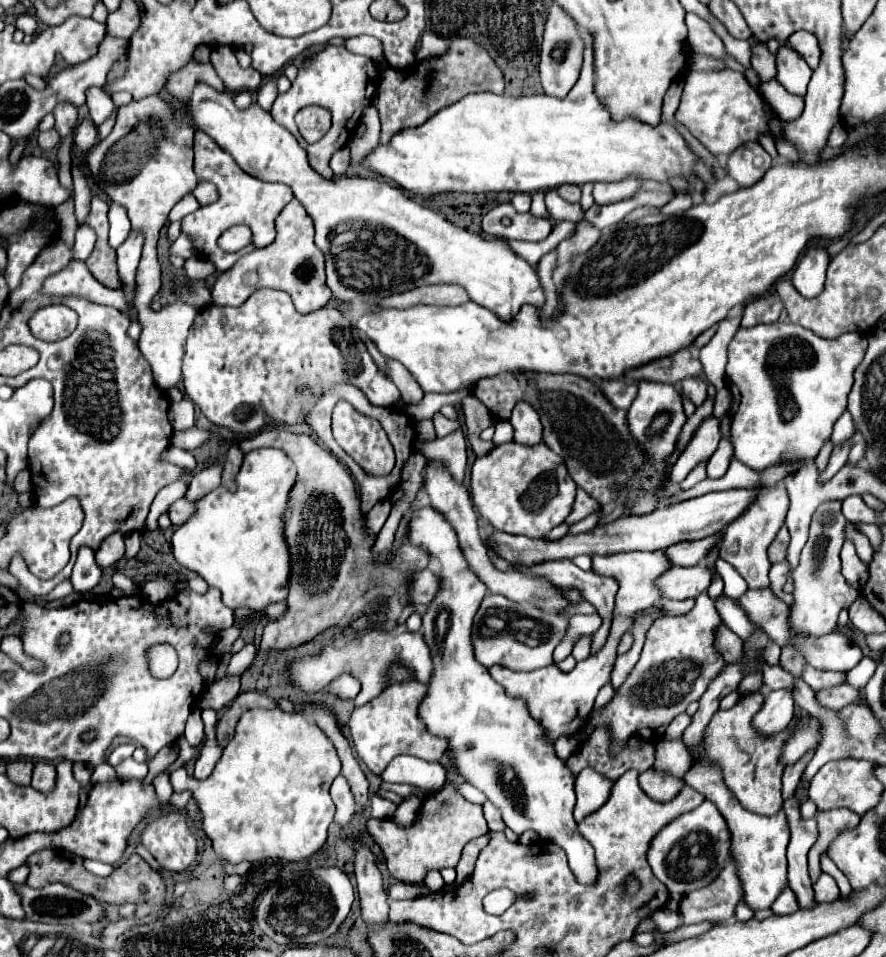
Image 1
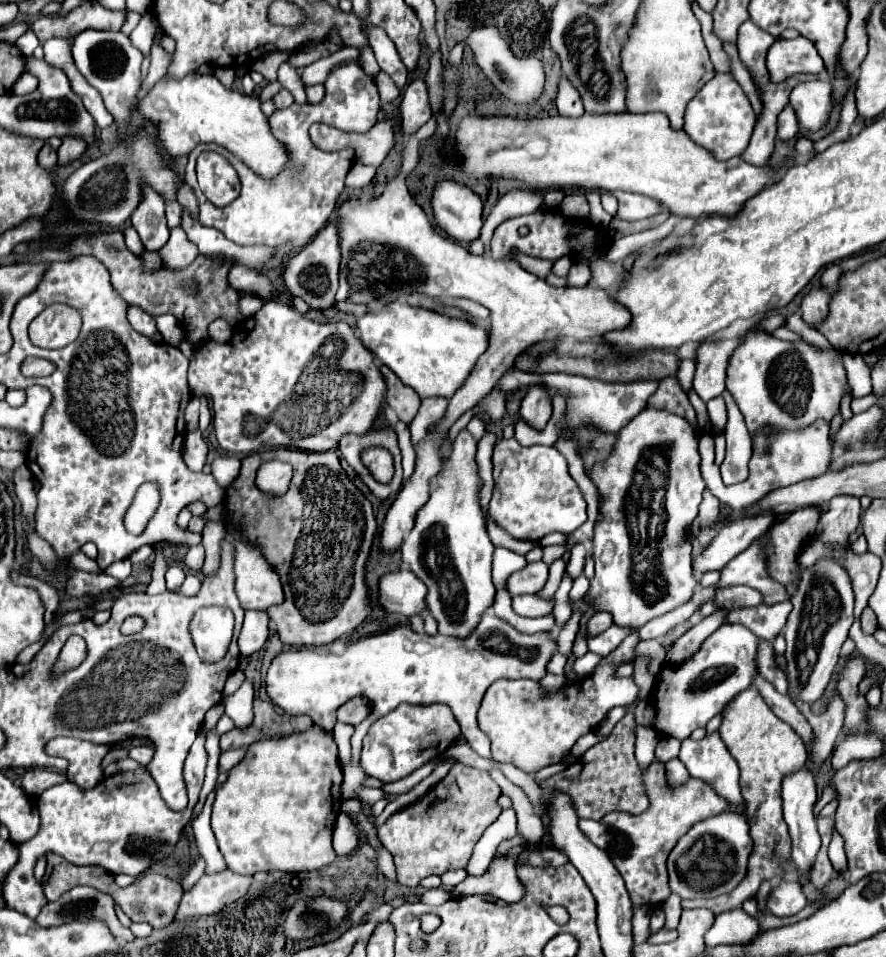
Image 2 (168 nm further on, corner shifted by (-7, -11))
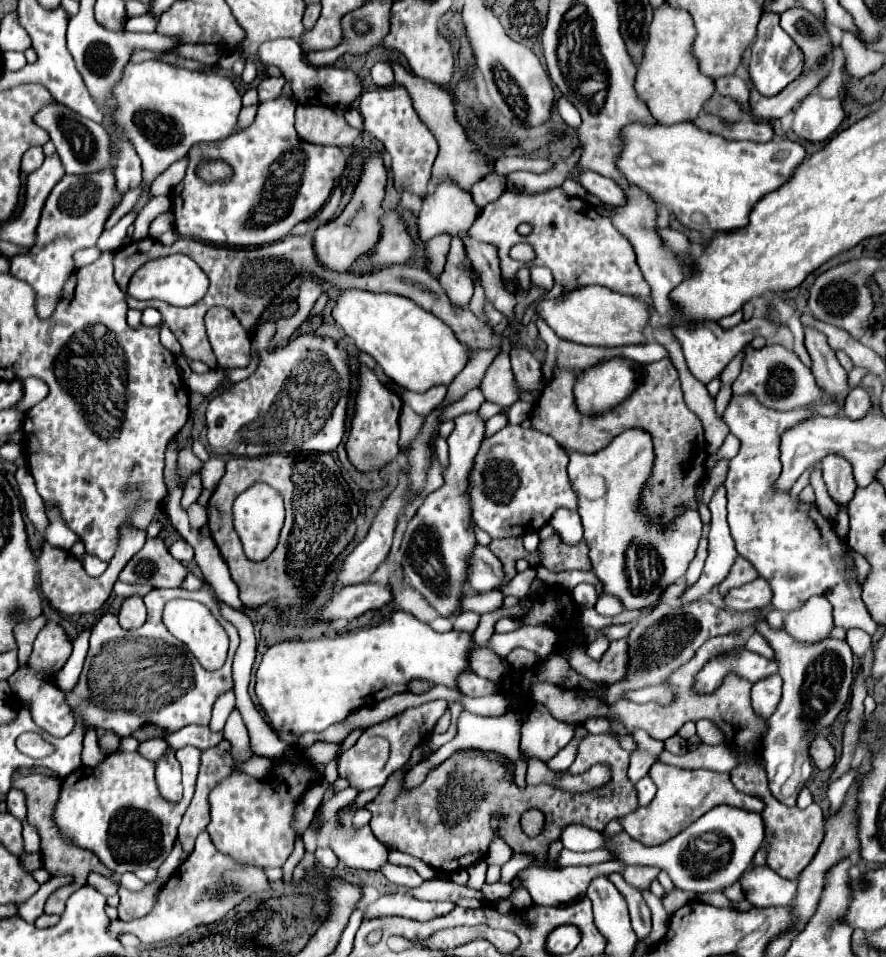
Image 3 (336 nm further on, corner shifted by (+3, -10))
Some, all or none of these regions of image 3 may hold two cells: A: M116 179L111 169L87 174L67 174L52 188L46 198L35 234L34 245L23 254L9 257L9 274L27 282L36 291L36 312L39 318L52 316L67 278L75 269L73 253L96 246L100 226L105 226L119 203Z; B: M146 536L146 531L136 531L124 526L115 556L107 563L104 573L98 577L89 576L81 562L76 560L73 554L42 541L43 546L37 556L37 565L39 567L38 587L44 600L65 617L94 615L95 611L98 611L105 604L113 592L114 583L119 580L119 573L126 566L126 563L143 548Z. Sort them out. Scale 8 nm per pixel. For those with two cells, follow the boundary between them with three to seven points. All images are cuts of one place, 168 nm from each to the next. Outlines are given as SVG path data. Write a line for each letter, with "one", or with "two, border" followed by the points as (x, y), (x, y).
A: one
B: one

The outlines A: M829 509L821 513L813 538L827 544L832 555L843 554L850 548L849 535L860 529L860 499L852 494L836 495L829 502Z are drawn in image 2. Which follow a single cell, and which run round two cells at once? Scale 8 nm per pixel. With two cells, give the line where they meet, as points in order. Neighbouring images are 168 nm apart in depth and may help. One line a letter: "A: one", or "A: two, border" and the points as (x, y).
A: one

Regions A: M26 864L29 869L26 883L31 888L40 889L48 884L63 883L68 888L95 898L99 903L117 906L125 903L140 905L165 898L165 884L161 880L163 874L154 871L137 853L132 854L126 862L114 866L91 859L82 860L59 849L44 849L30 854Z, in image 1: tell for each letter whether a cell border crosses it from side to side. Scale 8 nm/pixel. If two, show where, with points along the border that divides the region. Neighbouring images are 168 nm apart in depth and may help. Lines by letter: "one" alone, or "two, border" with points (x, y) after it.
A: two, border (83, 860), (82, 866), (91, 874), (98, 876), (108, 875), (115, 866)

